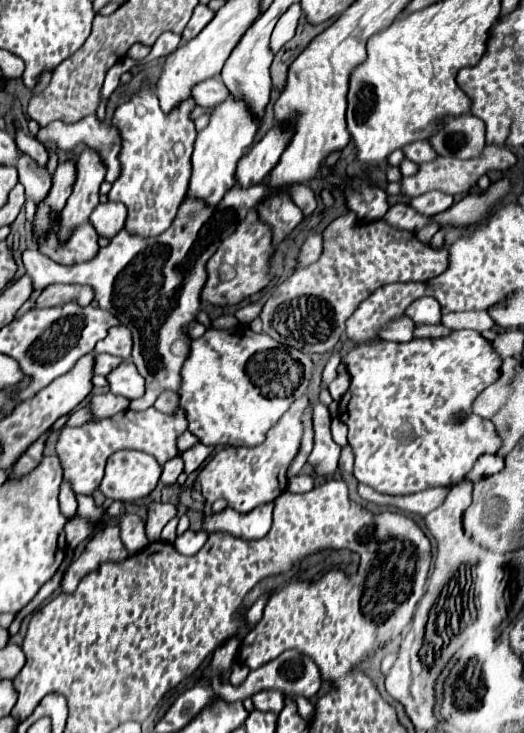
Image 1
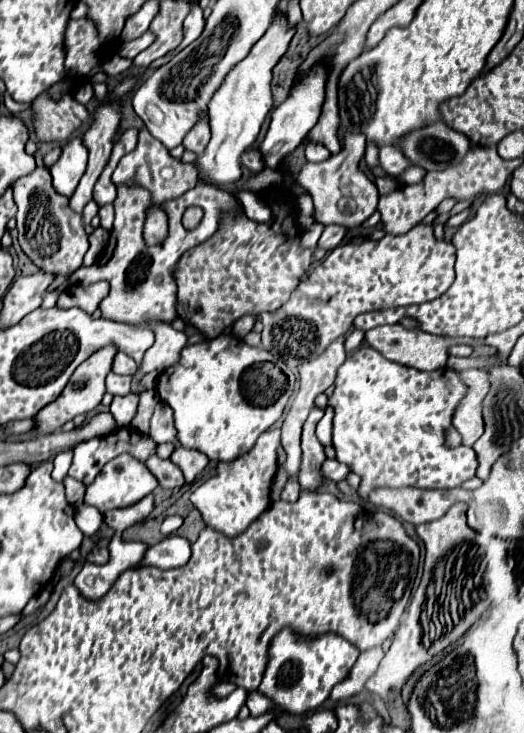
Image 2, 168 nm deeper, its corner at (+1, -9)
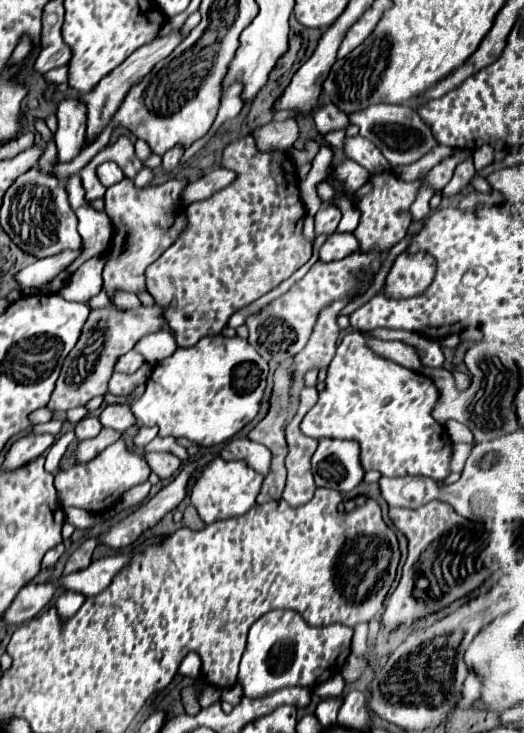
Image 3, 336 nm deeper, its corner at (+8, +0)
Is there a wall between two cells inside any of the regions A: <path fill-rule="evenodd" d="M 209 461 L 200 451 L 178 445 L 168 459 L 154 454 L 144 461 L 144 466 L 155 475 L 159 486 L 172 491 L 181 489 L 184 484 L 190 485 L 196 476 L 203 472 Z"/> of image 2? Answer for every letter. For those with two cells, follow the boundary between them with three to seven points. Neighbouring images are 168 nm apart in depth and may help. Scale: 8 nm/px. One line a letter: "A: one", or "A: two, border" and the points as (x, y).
A: two, border (168, 459), (180, 469), (186, 483)

